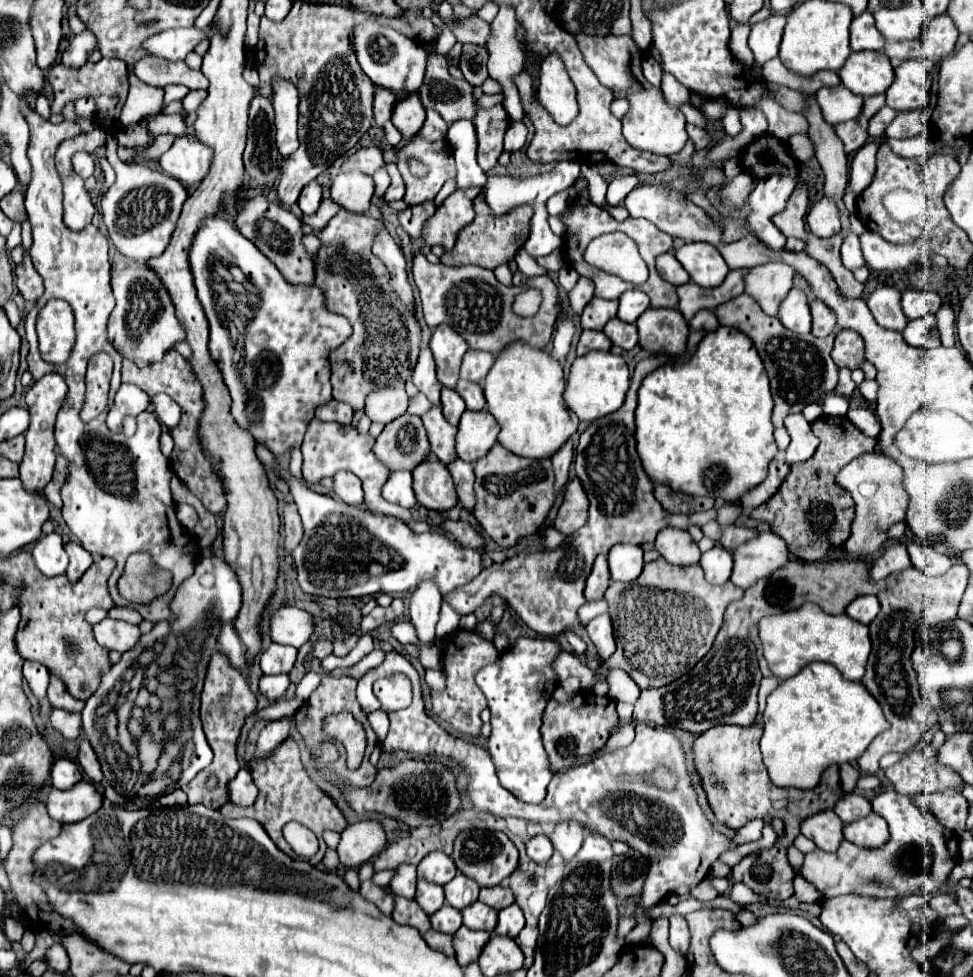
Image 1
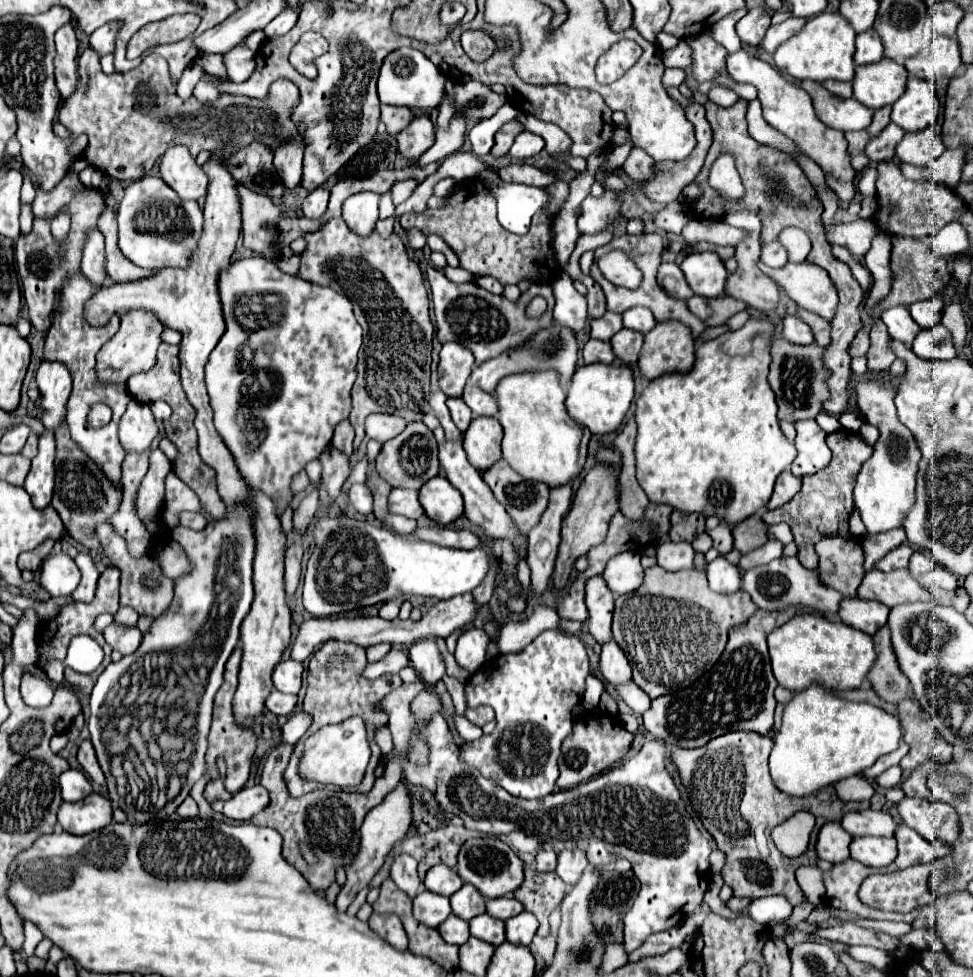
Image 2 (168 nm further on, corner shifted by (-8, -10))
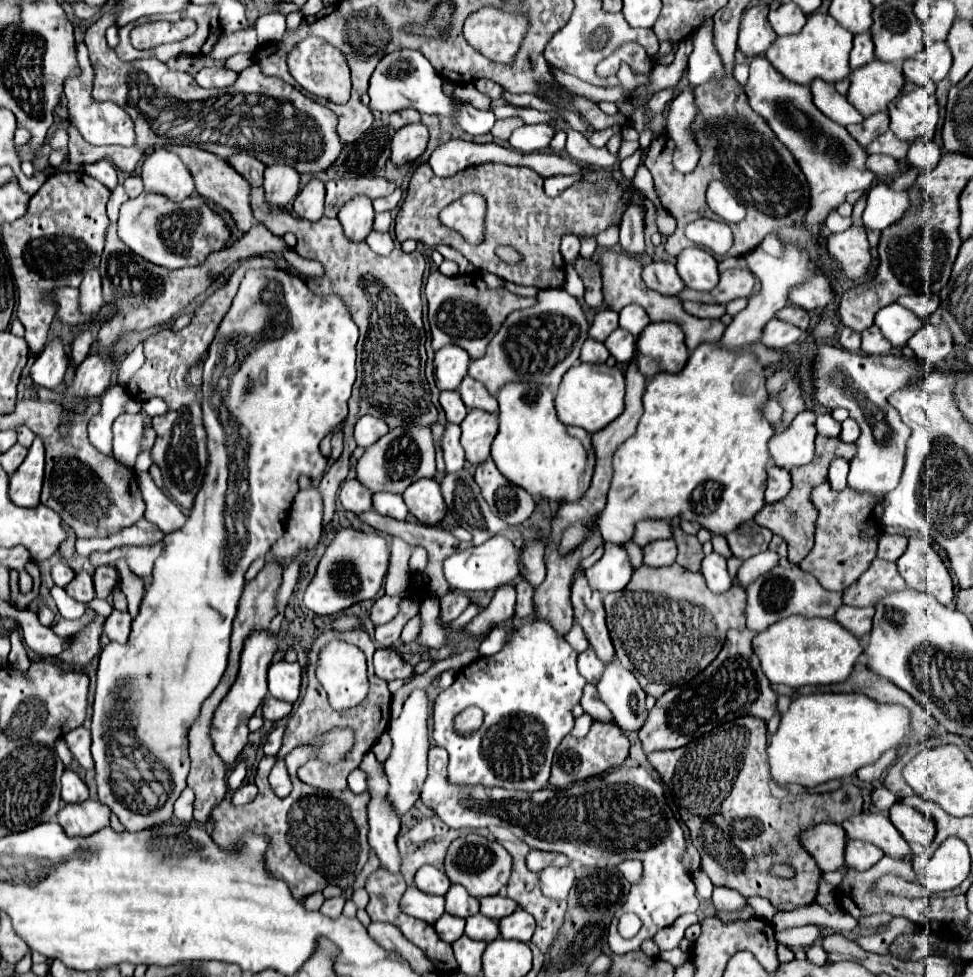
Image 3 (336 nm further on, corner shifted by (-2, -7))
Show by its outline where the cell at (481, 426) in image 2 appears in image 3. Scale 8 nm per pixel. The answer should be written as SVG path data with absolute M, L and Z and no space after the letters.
M471 410L461 422L461 446L471 464L483 464L491 456L491 442L497 434L497 416L485 410Z

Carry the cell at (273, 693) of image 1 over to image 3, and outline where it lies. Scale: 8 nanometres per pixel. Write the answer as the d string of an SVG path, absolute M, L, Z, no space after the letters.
M267 696L263 702L263 718L271 722L279 722L291 714L291 704L277 700L273 696Z

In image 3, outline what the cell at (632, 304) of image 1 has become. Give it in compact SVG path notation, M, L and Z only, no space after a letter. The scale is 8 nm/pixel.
M629 304L619 312L619 326L627 332L631 332L633 336L639 336L641 330L649 324L649 316L647 312L639 306L639 304Z

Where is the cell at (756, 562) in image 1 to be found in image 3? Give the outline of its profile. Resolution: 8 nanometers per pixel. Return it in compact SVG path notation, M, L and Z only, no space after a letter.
M775 566L767 574L761 574L757 580L745 586L747 592L747 628L765 630L773 622L779 622L787 616L801 614L805 618L833 618L837 608L843 604L839 592L825 590L809 572L803 572L799 566L783 568Z

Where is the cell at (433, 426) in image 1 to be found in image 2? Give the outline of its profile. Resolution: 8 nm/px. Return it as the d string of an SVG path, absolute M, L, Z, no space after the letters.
M445 441L443 445L439 445L439 461L441 461L441 467L445 469L447 479L463 495L463 515L469 519L469 523L473 527L479 527L487 537L511 541L513 545L517 545L519 553L525 557L527 555L527 537L523 533L519 533L519 529L513 525L511 517L507 515L505 507L495 499L495 495L485 485L481 473L467 461L467 455L463 451L463 445L461 443L453 443L453 441Z

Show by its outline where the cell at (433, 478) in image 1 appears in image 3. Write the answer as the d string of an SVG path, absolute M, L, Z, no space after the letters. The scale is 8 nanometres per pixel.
M417 480L403 492L403 500L409 512L421 522L435 526L447 514L447 504L441 494L441 486L437 480Z

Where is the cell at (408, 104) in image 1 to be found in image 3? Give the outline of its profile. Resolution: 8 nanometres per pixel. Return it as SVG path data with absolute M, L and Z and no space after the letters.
M423 122L407 124L405 128L399 128L391 140L391 160L395 164L405 164L415 158L419 158L427 148L429 132Z

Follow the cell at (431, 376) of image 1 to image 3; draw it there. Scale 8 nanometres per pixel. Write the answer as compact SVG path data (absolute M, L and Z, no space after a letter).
M447 422L445 432L443 432L443 440L441 440L447 472L457 472L465 464L465 452L463 452L463 448L459 444L459 436L461 436L461 428L457 424Z

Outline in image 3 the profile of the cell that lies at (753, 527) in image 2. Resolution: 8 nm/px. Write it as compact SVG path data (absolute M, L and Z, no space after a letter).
M749 520L745 524L741 524L737 530L727 534L727 542L729 548L733 552L733 556L737 558L749 558L753 554L759 554L763 550L769 548L771 542L771 530L759 526L755 520Z

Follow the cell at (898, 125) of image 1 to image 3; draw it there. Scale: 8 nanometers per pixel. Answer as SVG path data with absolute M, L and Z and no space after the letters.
M915 140L909 144L909 150L907 150L907 164L909 166L915 166L919 168L921 172L929 172L937 166L937 160L941 156L941 150L935 142L929 142L929 140Z

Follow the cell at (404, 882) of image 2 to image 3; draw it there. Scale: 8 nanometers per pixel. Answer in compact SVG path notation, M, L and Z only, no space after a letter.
M373 752L365 754L365 760L359 766L367 772L371 804L369 804L369 846L375 850L381 866L391 872L401 872L401 854L397 850L397 834L399 834L399 816L385 804L385 788L389 788L385 780L383 766L375 760Z

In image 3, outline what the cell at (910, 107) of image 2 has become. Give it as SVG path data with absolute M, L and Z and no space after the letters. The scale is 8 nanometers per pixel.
M907 82L899 98L889 104L891 130L901 140L933 140L939 122L939 108L935 90Z

